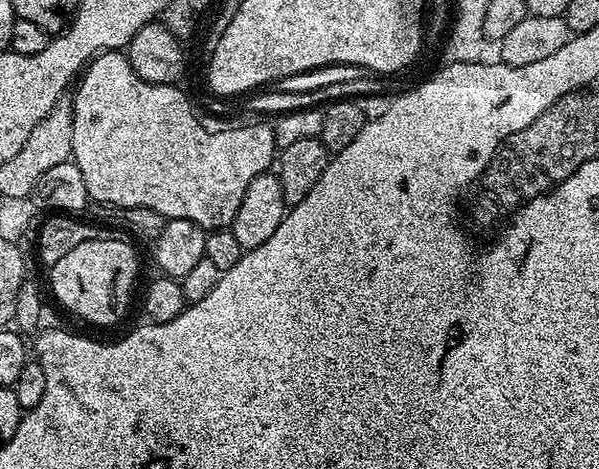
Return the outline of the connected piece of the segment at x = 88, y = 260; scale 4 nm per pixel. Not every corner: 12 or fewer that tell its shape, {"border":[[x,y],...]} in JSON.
{"border":[[129,239],[83,242],[49,265],[72,315],[114,324],[130,304]]}

